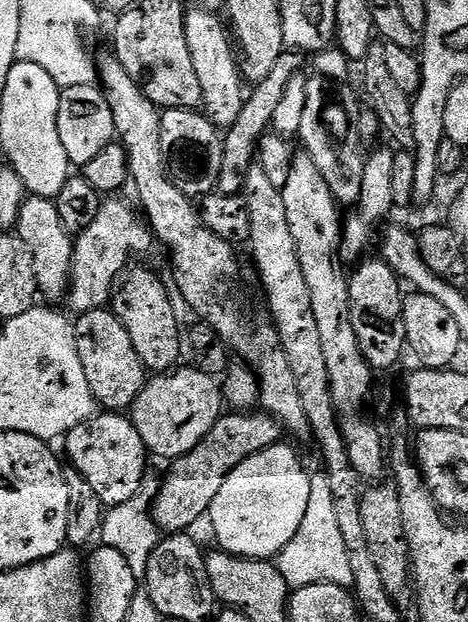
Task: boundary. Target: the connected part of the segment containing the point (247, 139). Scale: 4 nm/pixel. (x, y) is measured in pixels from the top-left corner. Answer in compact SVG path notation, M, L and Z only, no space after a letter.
M286 49L275 61L271 73L263 77L261 83L256 84L248 92L243 109L239 113L239 121L235 121L233 127L224 132L223 138L223 169L219 173L219 181L215 188L218 195L241 195L244 189L245 171L251 168L255 160L255 154L259 149L262 135L266 134L267 128L272 124L275 117L275 109L279 109L279 101L283 101L283 89L291 77L302 72L301 66L307 63L306 56L298 50Z

